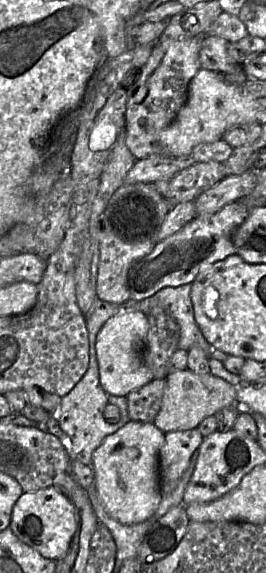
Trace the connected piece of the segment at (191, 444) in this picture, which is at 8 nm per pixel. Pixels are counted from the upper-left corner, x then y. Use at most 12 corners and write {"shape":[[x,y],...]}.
{"shape":[[164,433],[159,450],[161,496],[177,486],[203,436]]}

